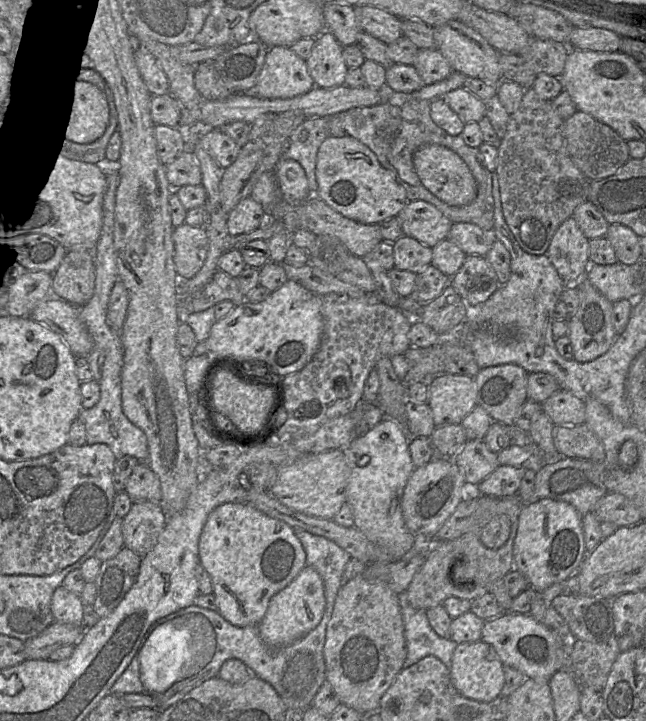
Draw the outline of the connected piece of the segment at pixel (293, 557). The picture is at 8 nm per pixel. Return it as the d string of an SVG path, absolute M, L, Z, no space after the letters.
M224 503L209 514L199 537L198 556L199 563L212 580L217 611L226 621L237 627L258 625L271 598L306 566L306 554L293 527L248 503Z

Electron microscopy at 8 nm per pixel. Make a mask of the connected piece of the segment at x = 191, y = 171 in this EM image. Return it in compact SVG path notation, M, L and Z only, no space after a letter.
M189 148L165 165L165 175L172 189L186 185L201 185L199 164Z

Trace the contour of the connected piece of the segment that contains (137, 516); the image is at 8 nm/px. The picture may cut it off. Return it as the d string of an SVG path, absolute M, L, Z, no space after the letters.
M133 502L122 520L123 546L143 557L156 545L166 521L166 514L159 503Z

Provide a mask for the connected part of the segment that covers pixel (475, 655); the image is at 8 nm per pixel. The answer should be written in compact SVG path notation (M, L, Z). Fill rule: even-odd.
M479 640L457 644L452 655L449 669L453 686L459 694L477 702L491 702L503 693L504 665L493 648Z

